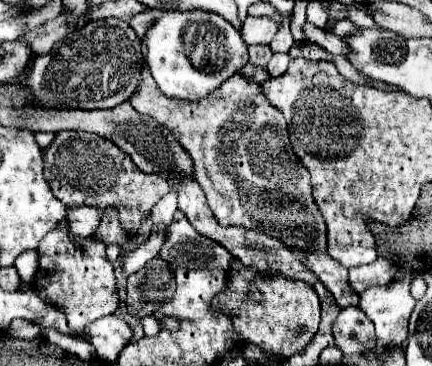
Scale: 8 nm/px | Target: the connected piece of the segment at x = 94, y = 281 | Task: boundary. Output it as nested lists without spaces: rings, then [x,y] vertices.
[[[64,224],[60,230],[52,230],[38,246],[40,254],[40,272],[36,272],[32,286],[40,292],[40,298],[52,306],[58,306],[66,318],[68,326],[82,330],[88,322],[94,322],[102,316],[114,314],[120,306],[118,288],[114,278],[112,262],[106,260],[104,242],[96,242],[96,236],[76,236],[70,232],[70,226]]]

